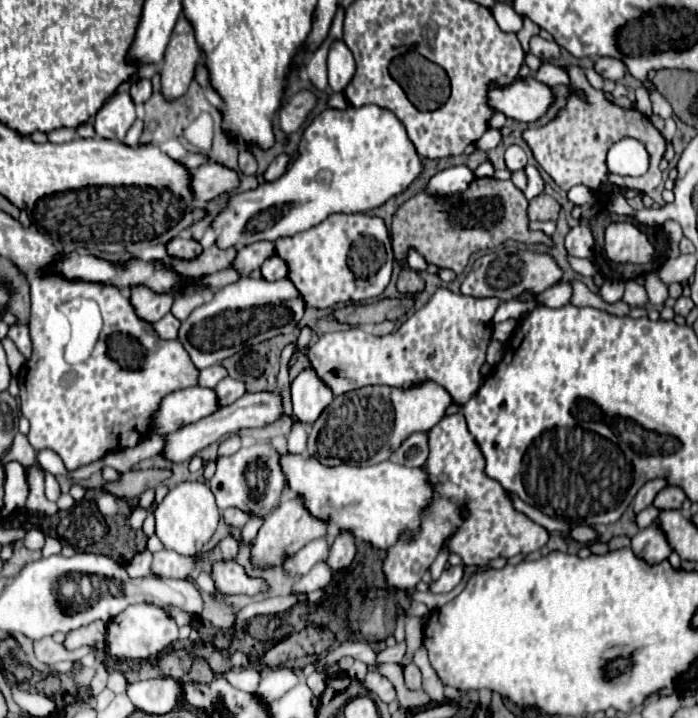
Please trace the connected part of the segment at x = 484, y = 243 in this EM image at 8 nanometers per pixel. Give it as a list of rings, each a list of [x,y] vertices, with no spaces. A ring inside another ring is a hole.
[[[475,178],[467,190],[457,196],[437,198],[421,190],[403,202],[393,214],[391,242],[397,260],[407,260],[409,248],[413,248],[429,264],[461,274],[473,252],[495,248],[505,240],[517,240],[529,246],[539,242],[551,244],[547,234],[531,232],[527,220],[527,198],[511,180]]]

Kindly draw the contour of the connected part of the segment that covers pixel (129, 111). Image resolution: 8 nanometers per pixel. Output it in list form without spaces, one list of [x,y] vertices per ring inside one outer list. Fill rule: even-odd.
[[[119,92],[111,96],[95,118],[95,132],[99,138],[123,142],[125,132],[135,122],[135,104],[129,96],[129,92]]]

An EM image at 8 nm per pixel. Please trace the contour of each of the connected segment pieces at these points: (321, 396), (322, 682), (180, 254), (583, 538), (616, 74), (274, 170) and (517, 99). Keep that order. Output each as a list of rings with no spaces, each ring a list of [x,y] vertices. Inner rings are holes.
[[[301,370],[301,374],[291,384],[291,398],[293,398],[293,412],[301,424],[313,424],[321,412],[331,404],[333,394],[329,388],[319,384],[315,372]]]
[[[314,672],[308,676],[307,682],[309,688],[316,694],[317,697],[320,697],[326,688],[327,676]]]
[[[173,238],[169,242],[167,250],[169,250],[169,256],[181,258],[181,260],[193,260],[203,252],[201,244],[195,240],[189,240],[189,238]]]
[[[577,526],[577,528],[571,530],[571,536],[573,536],[577,542],[581,542],[581,544],[589,544],[589,542],[593,542],[593,540],[599,538],[597,530],[591,528],[591,526]]]
[[[607,56],[595,60],[595,70],[597,70],[603,78],[609,78],[609,80],[613,80],[613,82],[621,80],[621,78],[625,76],[625,72],[627,72],[627,68],[625,68],[625,64],[623,64],[621,60],[617,60],[617,58],[607,58]]]
[[[279,154],[273,162],[271,162],[271,166],[267,168],[267,172],[265,172],[265,178],[267,178],[267,182],[273,182],[273,180],[277,180],[285,170],[287,170],[287,166],[289,166],[289,160],[291,160],[291,156],[289,154]]]
[[[533,76],[513,80],[505,86],[493,82],[487,90],[487,104],[517,122],[535,122],[547,112],[551,102],[551,88],[539,84]]]

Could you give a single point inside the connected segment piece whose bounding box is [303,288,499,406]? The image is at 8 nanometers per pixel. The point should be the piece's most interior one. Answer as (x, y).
(444, 342)

